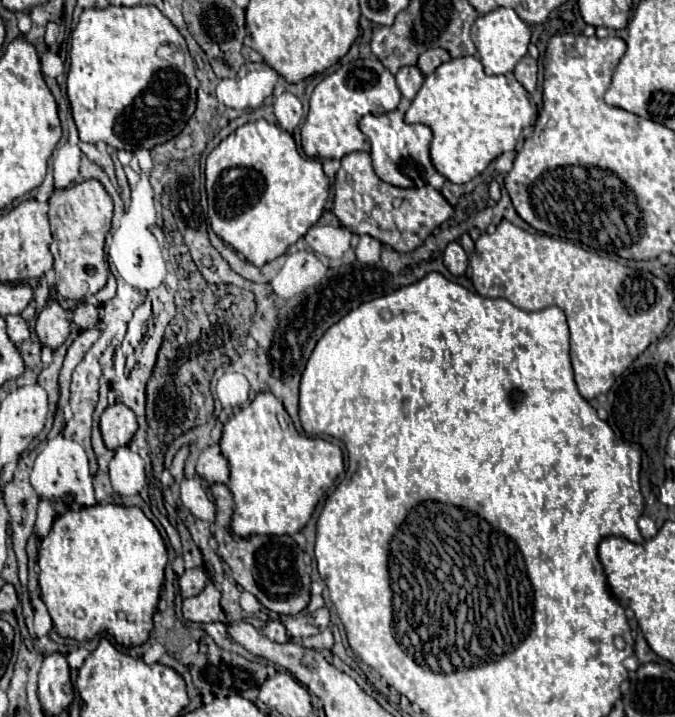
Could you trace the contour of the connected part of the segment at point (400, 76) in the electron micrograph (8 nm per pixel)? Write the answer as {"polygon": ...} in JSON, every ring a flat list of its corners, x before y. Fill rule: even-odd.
{"polygon":[[406,66,406,68,400,68,398,74,396,74,396,84,402,92,402,98,406,100,412,100,416,96,416,92,420,90,422,86,422,72,416,68,416,66]]}

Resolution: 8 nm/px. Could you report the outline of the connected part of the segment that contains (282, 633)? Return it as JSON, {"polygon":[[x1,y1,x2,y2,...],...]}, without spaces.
{"polygon":[[268,622,264,628,262,628,262,632,270,638,270,640,274,640,274,642,278,642,278,644,284,644,286,640,288,640,288,636,286,636,286,628,282,626,282,622]]}

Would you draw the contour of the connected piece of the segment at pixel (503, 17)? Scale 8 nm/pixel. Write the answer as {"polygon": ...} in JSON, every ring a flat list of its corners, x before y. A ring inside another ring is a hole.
{"polygon":[[498,8,498,10,492,10,476,18,472,26,472,40,476,44,480,62,484,64,484,72,486,74,506,74,506,72,512,72,518,60,528,52,530,30,526,22,522,22,512,8]]}

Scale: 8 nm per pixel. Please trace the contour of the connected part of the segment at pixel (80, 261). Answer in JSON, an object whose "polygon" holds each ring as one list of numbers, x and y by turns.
{"polygon":[[84,180,68,188,56,188,50,196,50,226,54,242,50,252,54,256,56,290,64,300,82,300,96,294,106,284,108,262,104,258,104,236,110,230,112,198,106,188,96,180]]}

